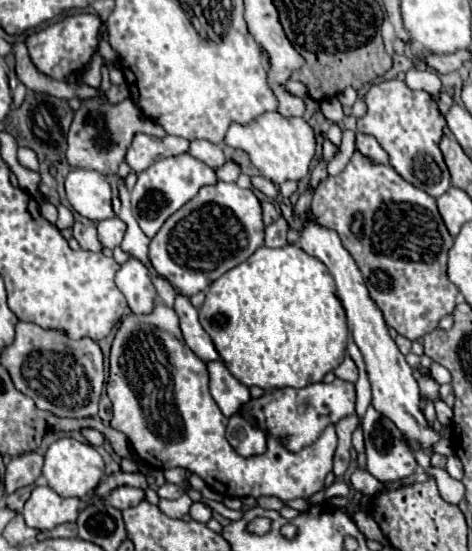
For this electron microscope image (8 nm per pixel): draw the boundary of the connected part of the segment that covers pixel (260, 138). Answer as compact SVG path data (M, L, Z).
M268 112L254 122L240 126L232 124L226 134L226 144L244 150L252 164L264 174L264 178L282 184L284 180L302 180L310 172L310 164L316 156L316 134L302 118L284 118L278 112Z

